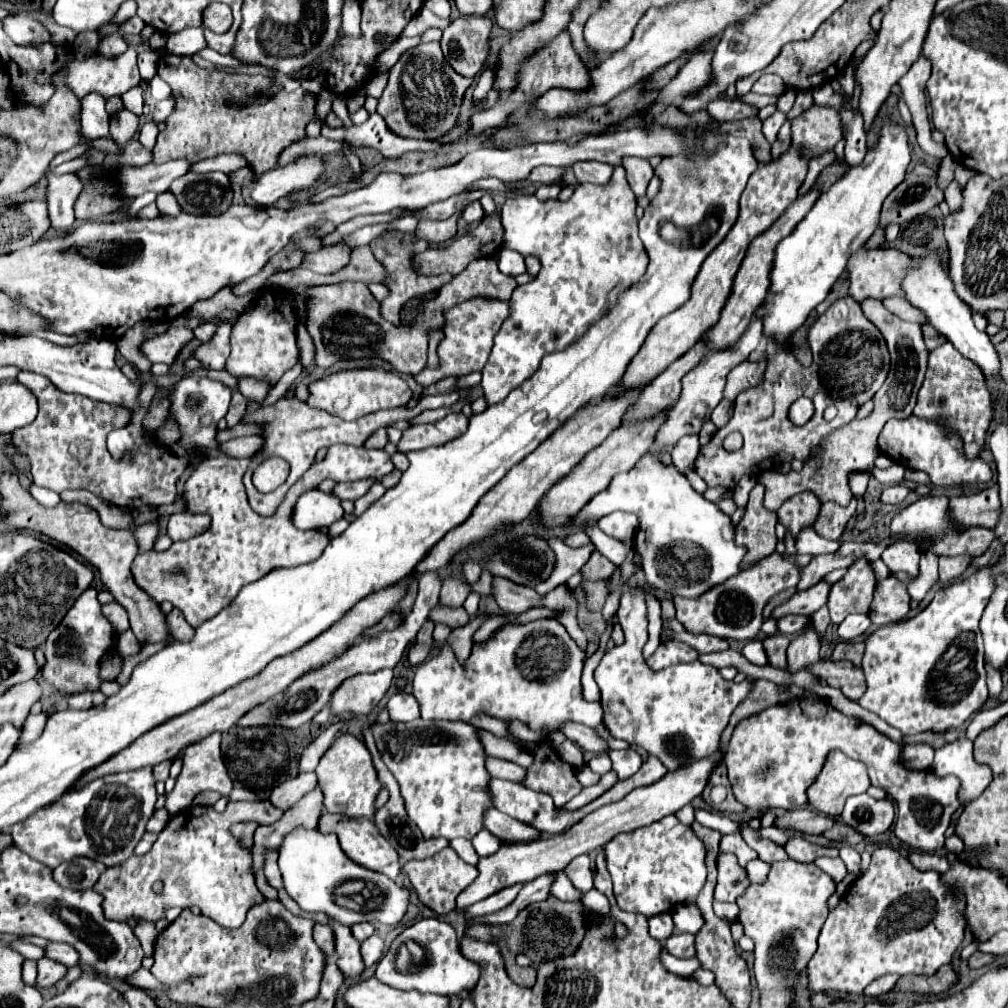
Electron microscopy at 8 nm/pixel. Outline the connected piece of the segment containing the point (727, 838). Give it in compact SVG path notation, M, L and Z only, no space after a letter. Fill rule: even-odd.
M724 835L720 841L722 853L734 853L738 857L740 865L746 865L750 859L756 859L756 851L746 845L746 841L740 835Z

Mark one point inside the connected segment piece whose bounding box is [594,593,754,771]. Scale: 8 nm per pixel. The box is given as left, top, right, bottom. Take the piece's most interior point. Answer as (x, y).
(677, 714)

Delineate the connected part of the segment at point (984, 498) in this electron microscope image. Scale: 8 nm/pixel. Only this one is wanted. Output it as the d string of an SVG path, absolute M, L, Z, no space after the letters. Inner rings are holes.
M992 485L976 495L960 495L950 499L952 517L964 527L982 525L994 529L994 523L998 523L1000 507L1002 503L998 499L998 485Z

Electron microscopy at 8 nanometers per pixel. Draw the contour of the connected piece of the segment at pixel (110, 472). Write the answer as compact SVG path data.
M20 371L17 380L36 395L40 407L38 417L12 435L12 447L30 461L36 485L56 493L66 489L88 489L104 501L126 509L138 509L146 503L174 503L176 479L186 469L184 459L170 455L162 445L138 449L136 455L128 455L124 461L114 461L106 449L106 435L130 421L128 409L58 391L44 375L34 375L32 371Z

